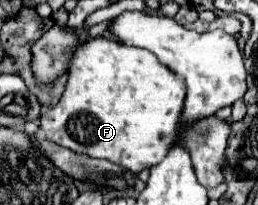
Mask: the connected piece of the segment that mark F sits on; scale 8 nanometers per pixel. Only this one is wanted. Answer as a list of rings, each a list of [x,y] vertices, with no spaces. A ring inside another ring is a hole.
[[[96,37],[78,45],[78,49],[74,51],[66,91],[62,93],[58,105],[40,117],[40,125],[44,137],[50,139],[52,143],[66,147],[74,153],[108,159],[116,165],[122,165],[132,175],[138,175],[140,171],[158,165],[158,161],[162,161],[162,157],[166,157],[166,153],[172,147],[186,145],[186,151],[192,157],[192,167],[196,171],[200,185],[212,189],[224,181],[222,169],[226,165],[224,151],[230,137],[230,121],[210,115],[194,121],[192,125],[184,125],[180,117],[184,97],[186,83],[182,81],[182,77],[166,69],[166,65],[162,65],[158,57],[154,57],[154,53],[138,47],[128,47],[124,43],[116,43],[104,37]]]

